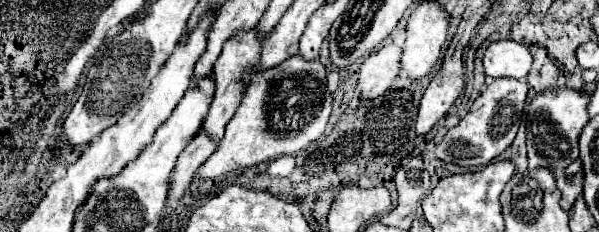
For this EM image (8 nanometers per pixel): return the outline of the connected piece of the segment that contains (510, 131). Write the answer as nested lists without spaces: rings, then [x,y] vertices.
[[[510,77],[494,79],[472,103],[466,117],[444,135],[442,143],[436,147],[436,157],[442,159],[444,163],[456,163],[462,167],[488,165],[494,157],[498,157],[512,145],[518,133],[526,95],[528,95],[526,81],[514,81]]]

